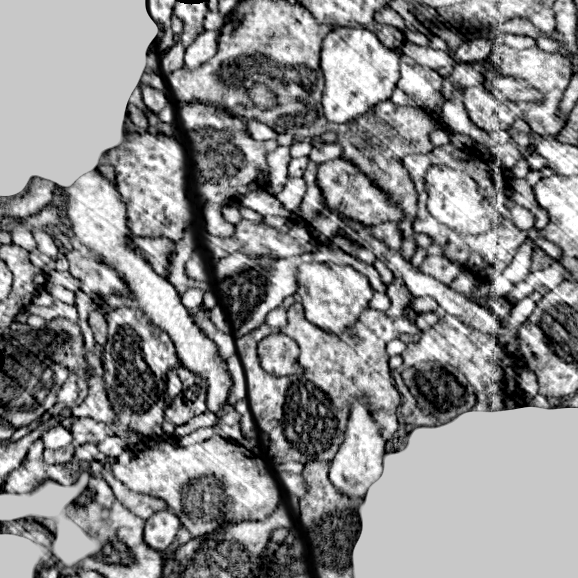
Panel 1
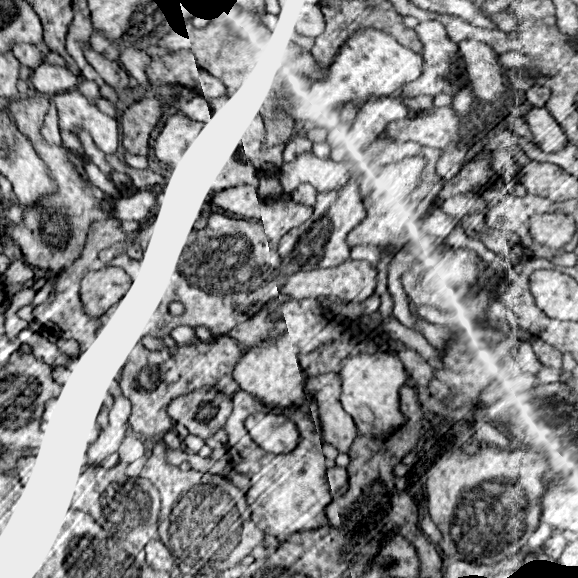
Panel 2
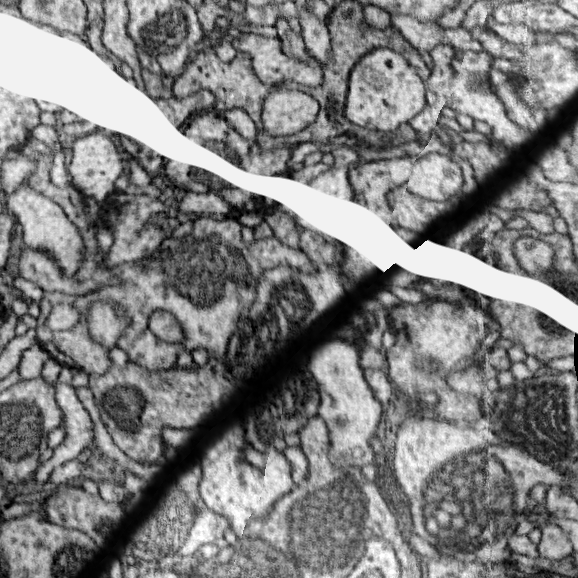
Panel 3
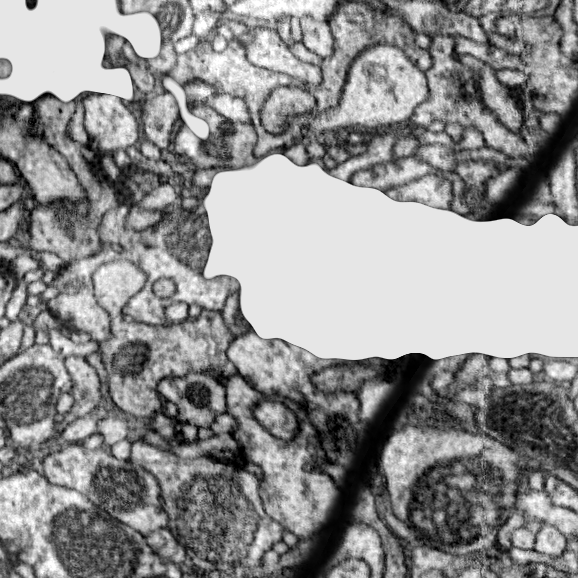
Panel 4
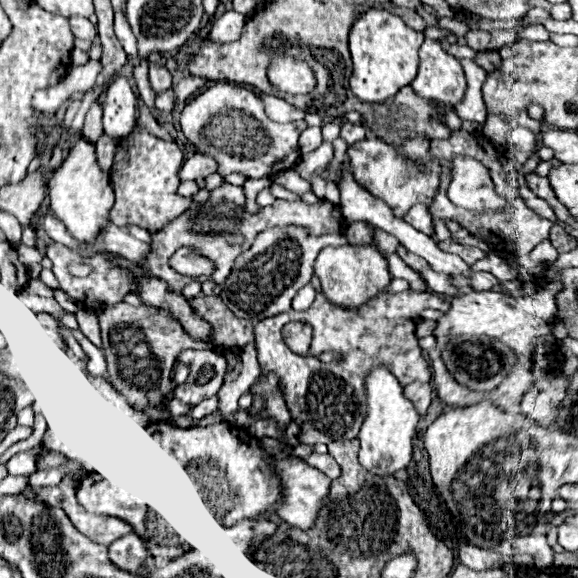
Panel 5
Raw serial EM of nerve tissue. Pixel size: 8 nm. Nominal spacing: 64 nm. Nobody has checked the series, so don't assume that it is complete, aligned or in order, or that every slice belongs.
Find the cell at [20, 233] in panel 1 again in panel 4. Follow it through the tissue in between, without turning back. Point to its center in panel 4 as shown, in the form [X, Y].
[1, 196]

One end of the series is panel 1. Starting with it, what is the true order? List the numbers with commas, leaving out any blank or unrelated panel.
1, 5, 3, 4, 2

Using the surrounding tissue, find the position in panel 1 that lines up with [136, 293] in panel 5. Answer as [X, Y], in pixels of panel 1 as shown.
[143, 300]

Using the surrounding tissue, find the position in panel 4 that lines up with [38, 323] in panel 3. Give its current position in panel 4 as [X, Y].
[52, 289]

